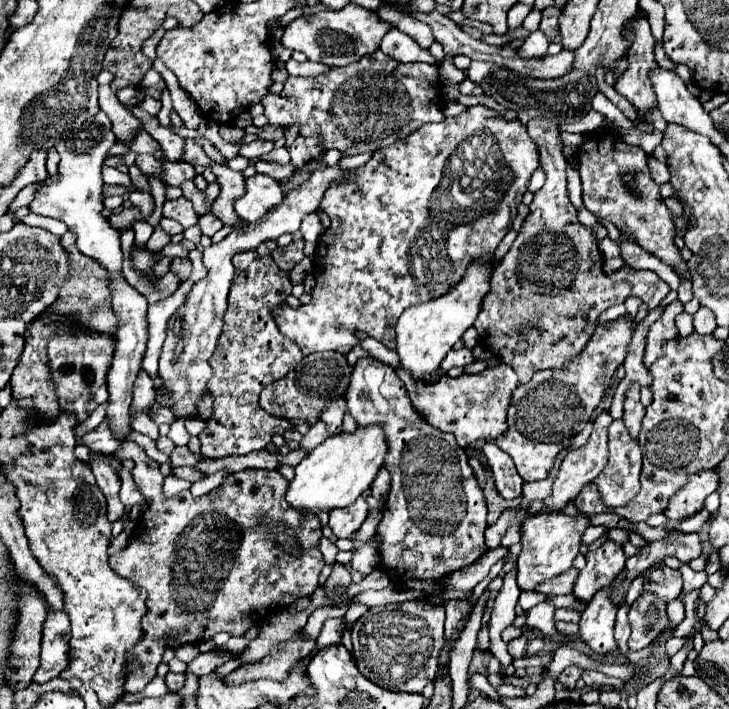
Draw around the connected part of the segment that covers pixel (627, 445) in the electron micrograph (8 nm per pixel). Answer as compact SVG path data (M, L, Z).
M624 419L612 421L608 429L608 441L610 441L610 457L602 473L596 477L596 485L602 493L602 499L610 507L626 505L634 499L634 495L640 491L640 469L642 469L642 453L638 447L638 441L628 433Z

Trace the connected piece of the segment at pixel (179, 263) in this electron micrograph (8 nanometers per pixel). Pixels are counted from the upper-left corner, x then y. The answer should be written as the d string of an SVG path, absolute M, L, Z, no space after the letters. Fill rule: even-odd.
M174 258L170 267L172 267L172 271L174 271L182 281L186 281L186 279L190 277L190 271L192 271L190 259Z

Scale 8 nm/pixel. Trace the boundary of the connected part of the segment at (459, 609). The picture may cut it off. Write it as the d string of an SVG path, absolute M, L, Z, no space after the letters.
M448 601L444 607L446 607L446 639L450 641L450 637L456 633L458 621L468 613L470 603L468 601Z

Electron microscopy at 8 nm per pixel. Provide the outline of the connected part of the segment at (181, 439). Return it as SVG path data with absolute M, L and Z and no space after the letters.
M183 419L172 423L167 436L176 446L186 446L191 438L190 434L186 431Z

